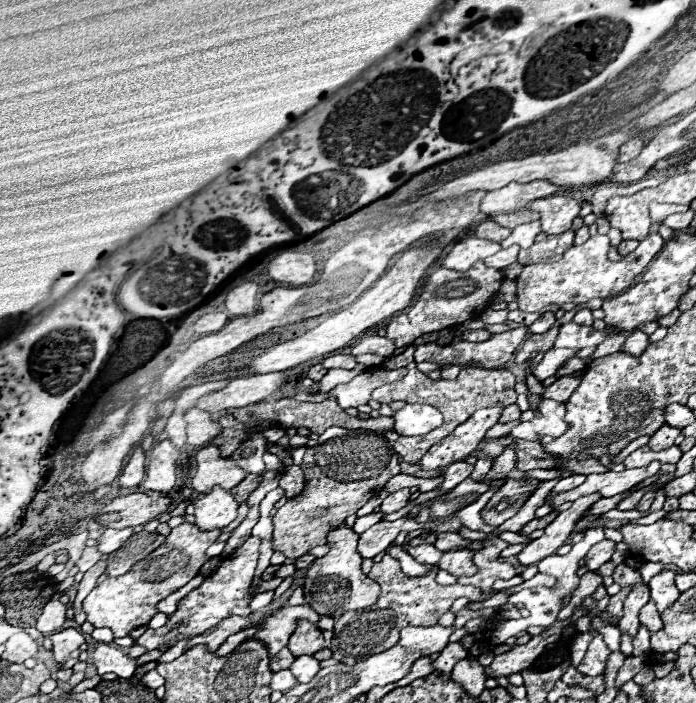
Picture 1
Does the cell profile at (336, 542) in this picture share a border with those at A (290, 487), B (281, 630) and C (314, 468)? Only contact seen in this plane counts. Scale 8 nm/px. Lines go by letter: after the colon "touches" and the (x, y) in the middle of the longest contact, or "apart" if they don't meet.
A: apart
B: touches (313, 608)
C: touches (332, 530)

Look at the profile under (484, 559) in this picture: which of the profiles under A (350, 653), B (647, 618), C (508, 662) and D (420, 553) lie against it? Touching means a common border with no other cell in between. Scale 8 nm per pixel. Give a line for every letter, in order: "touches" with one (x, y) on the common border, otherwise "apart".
A: touches (472, 585)
B: apart
C: apart
D: apart

